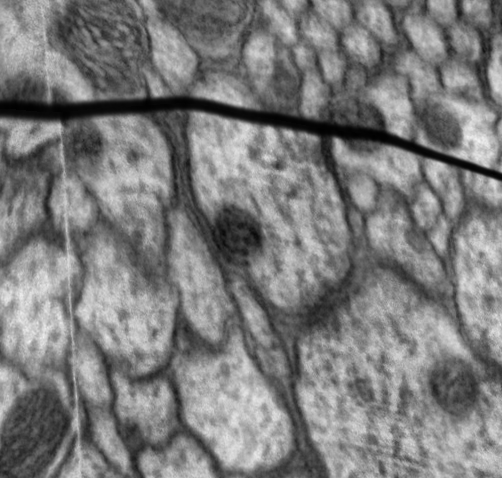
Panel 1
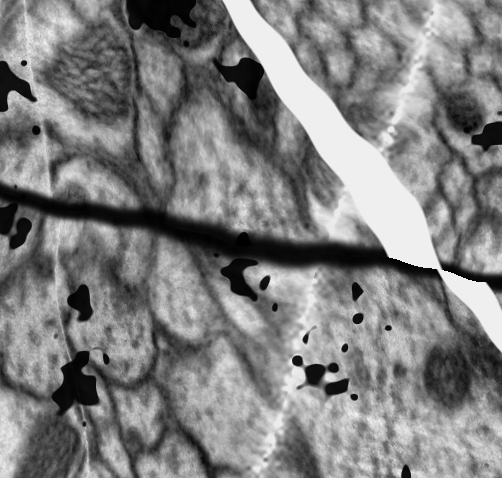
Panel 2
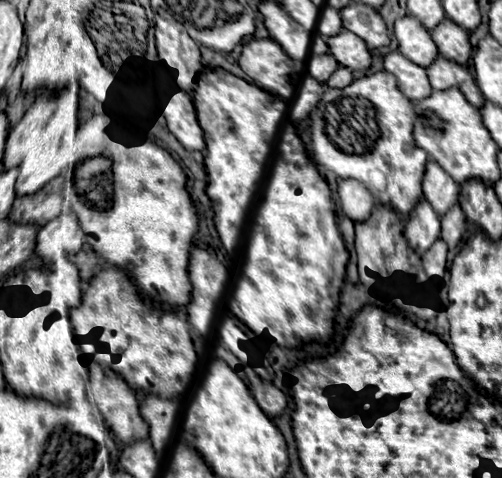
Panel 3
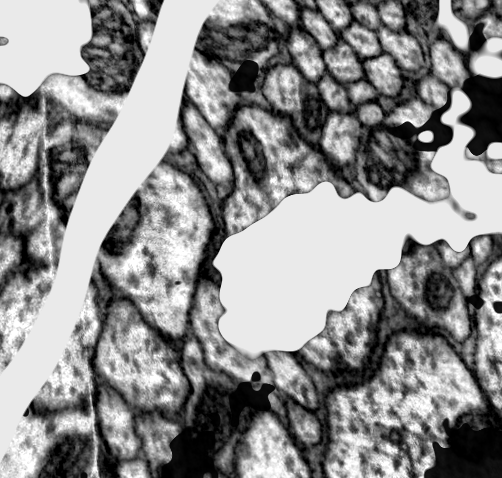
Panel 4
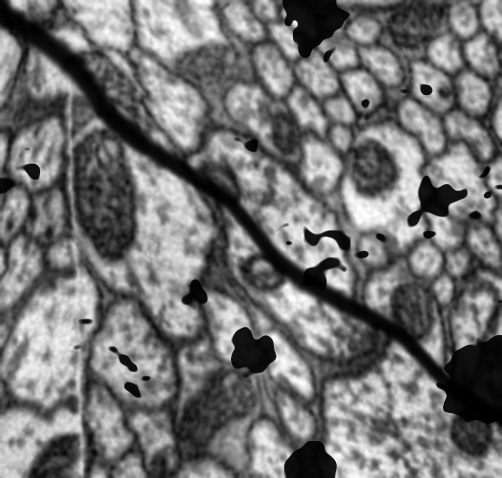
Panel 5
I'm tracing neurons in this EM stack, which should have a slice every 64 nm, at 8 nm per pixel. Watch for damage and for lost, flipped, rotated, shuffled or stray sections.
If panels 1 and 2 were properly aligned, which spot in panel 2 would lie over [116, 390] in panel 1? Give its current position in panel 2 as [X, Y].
[114, 398]

